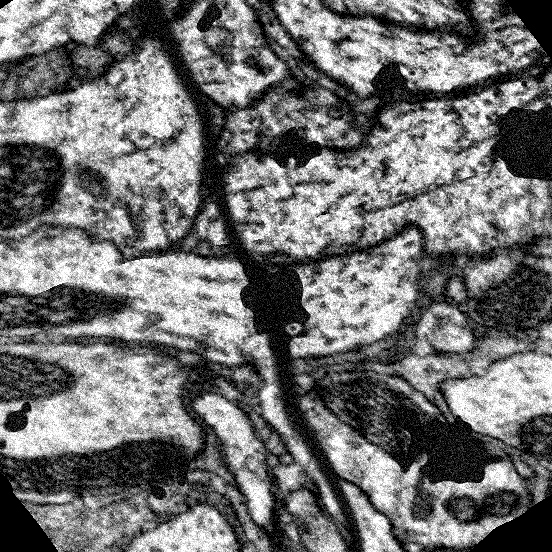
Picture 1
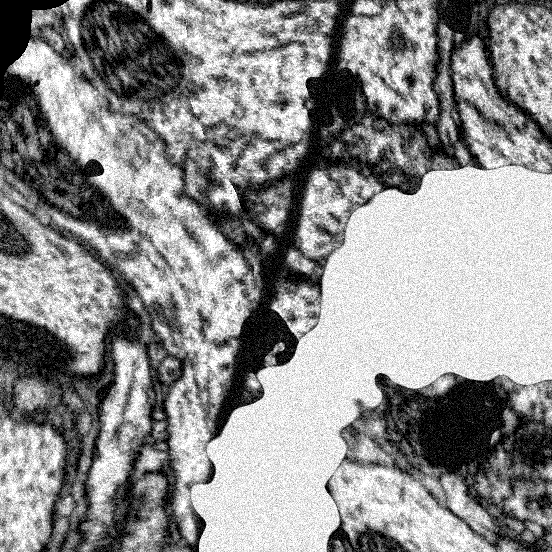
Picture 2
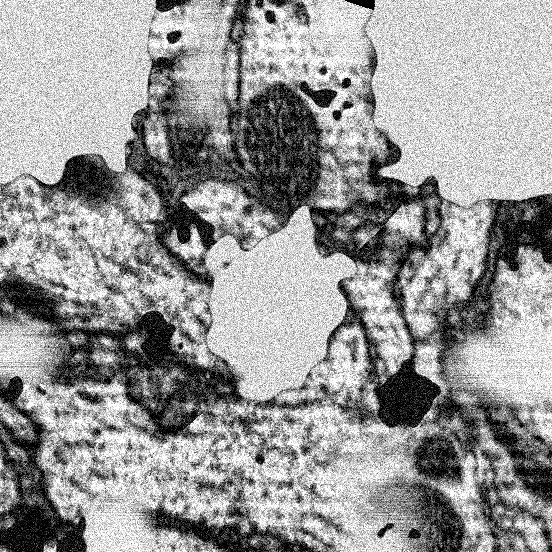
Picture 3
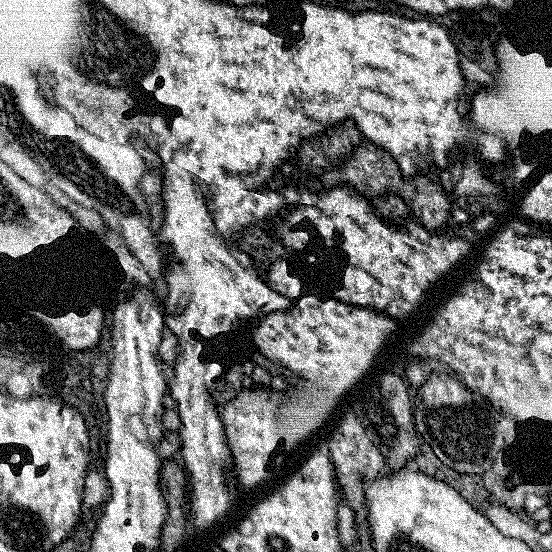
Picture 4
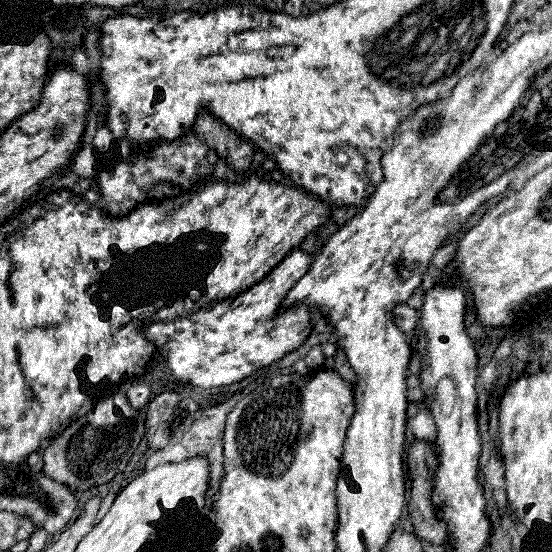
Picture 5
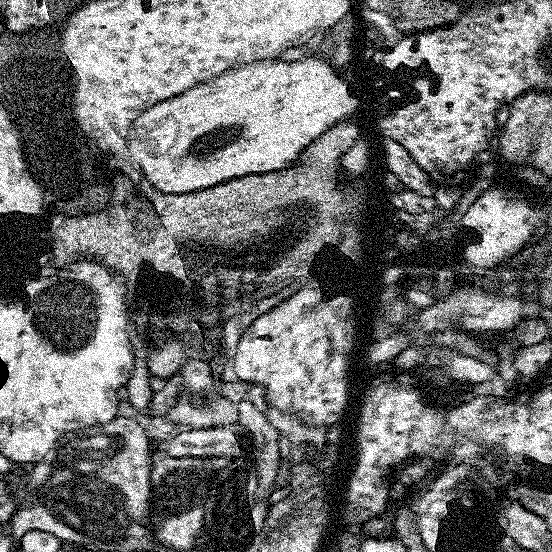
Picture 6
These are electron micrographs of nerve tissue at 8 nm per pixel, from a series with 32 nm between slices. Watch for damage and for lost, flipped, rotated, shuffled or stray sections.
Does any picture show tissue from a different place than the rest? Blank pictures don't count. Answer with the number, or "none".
6

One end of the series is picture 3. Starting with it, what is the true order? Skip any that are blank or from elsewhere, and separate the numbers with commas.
3, 4, 5, 2, 1

